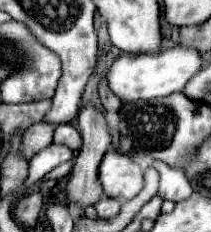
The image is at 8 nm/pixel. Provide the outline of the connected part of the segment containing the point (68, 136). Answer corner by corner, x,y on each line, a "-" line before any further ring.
59,124
59,126
55,128
53,142
65,144
65,146
69,146
71,150
79,150
79,148
81,148
81,134
79,134
71,124

